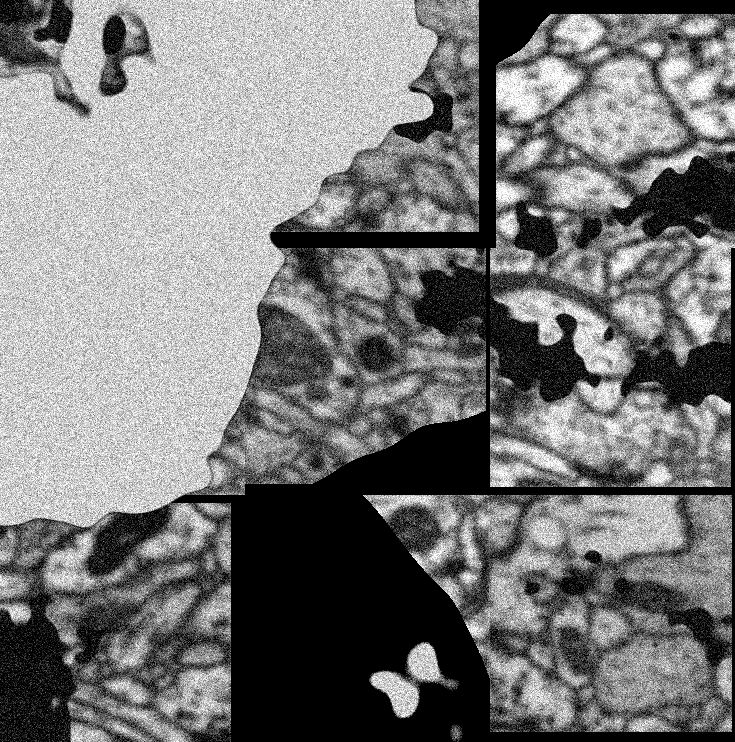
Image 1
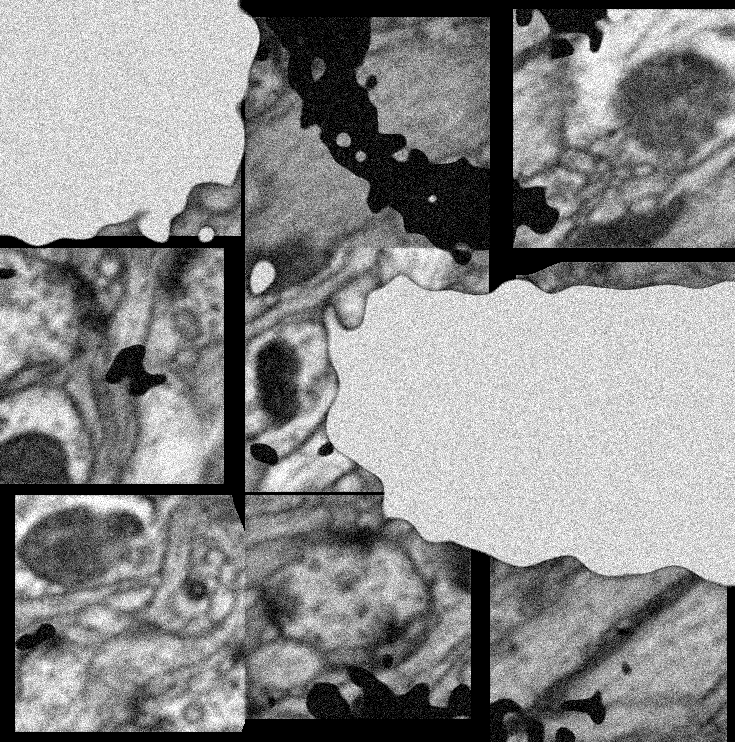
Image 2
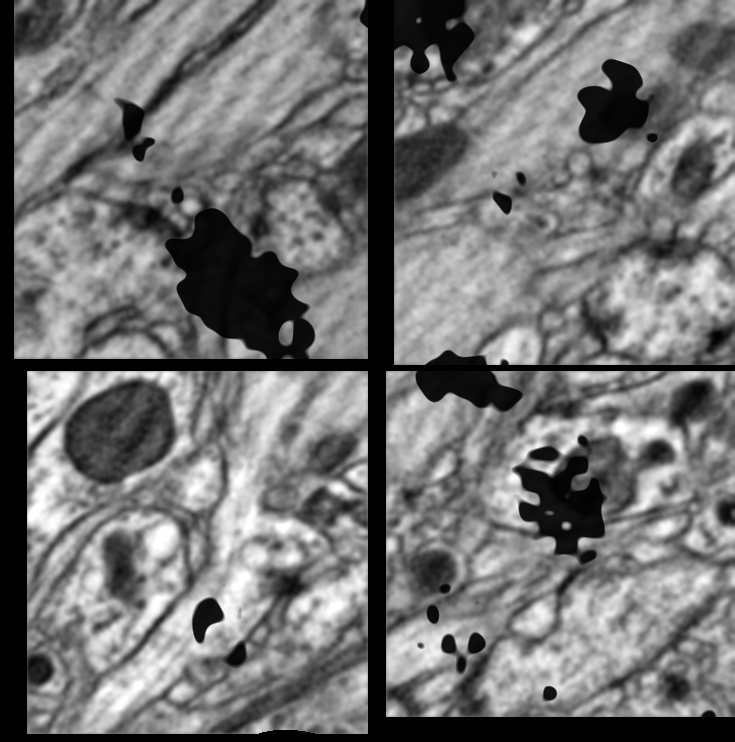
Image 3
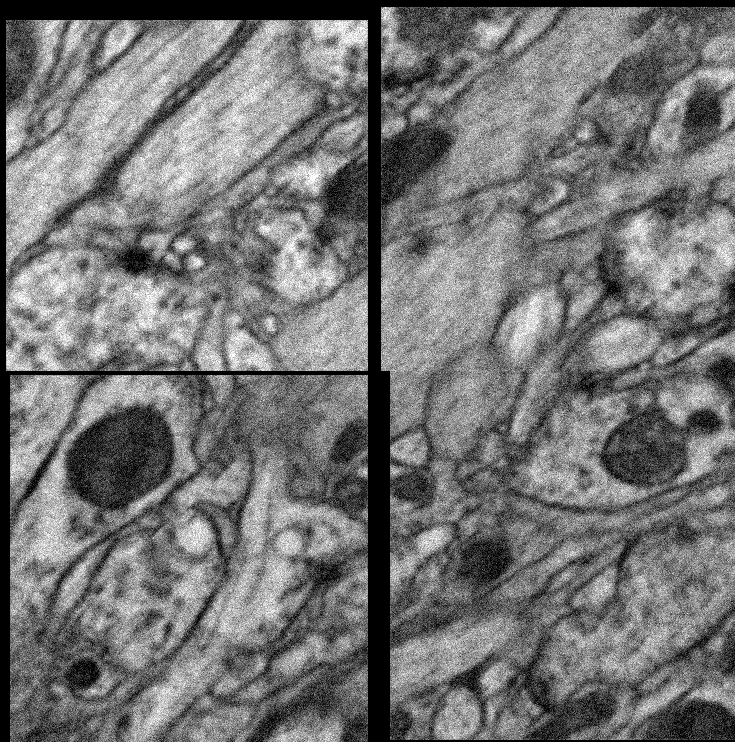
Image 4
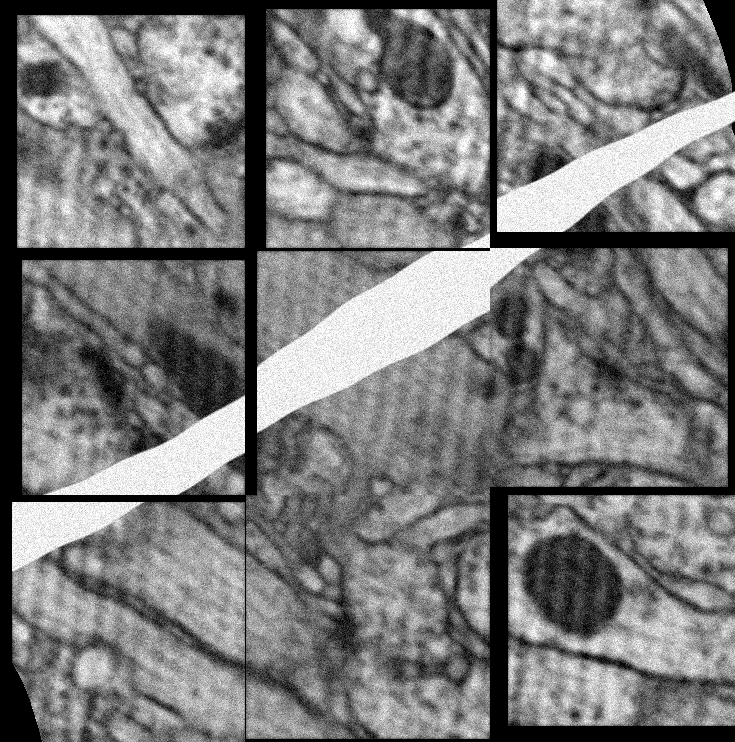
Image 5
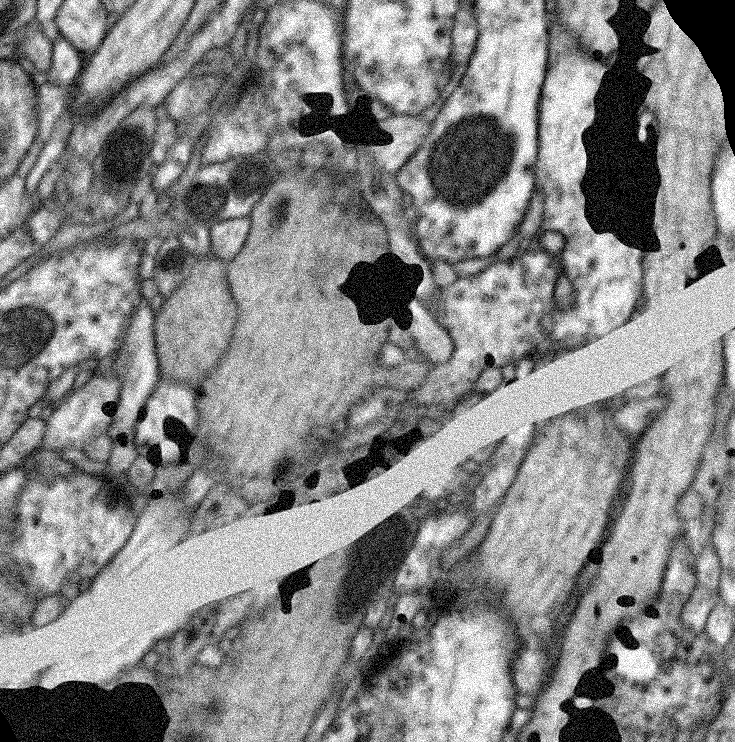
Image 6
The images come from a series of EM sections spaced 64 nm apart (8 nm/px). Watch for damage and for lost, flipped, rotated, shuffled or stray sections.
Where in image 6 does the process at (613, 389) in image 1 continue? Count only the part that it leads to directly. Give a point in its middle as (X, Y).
(12, 206)

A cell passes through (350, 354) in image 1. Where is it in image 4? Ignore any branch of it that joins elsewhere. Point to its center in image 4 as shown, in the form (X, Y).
(724, 362)

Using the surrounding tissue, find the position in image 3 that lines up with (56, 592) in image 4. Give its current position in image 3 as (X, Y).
(44, 561)

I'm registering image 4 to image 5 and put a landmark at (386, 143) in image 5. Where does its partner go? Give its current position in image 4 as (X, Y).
(573, 404)

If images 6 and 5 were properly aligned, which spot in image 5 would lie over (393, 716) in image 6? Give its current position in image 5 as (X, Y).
(46, 374)

